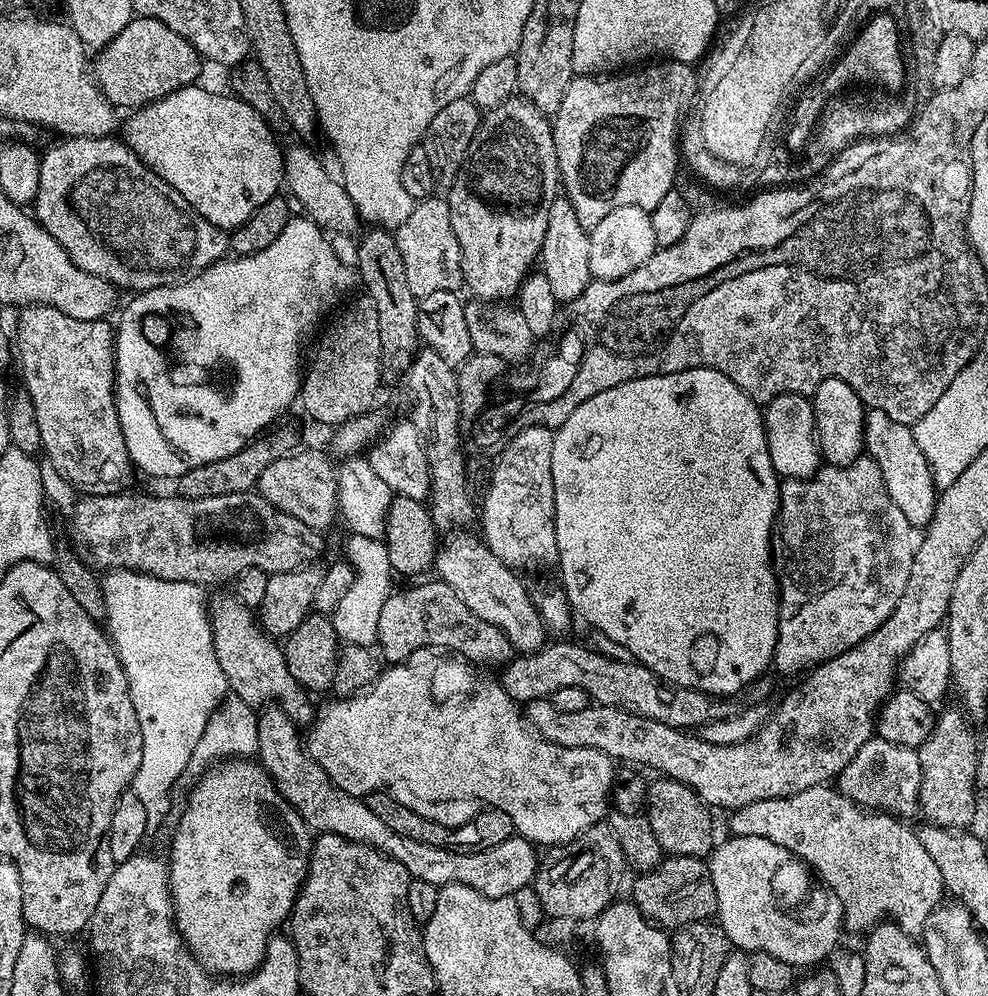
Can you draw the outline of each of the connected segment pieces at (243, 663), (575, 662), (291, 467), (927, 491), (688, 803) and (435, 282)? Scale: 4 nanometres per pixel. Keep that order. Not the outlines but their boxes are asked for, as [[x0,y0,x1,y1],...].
[[207,594,314,725],[499,642,734,730],[258,446,338,530],[864,408,938,530],[646,778,714,857],[394,194,465,298]]

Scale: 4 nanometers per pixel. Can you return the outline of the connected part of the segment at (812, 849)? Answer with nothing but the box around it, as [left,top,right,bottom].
[728,784,946,933]

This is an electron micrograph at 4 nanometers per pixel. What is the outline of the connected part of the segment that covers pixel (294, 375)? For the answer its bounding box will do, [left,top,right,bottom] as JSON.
[114,214,354,478]

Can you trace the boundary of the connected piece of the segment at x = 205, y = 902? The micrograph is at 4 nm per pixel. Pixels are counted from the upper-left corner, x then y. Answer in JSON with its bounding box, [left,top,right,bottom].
[166,758,314,978]

